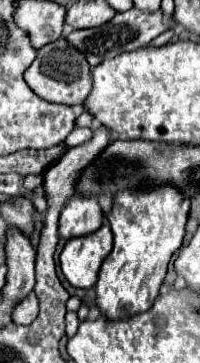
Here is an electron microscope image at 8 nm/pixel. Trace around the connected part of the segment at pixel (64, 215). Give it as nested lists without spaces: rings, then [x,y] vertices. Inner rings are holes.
[[[75,195],[67,201],[59,217],[59,235],[63,239],[83,237],[101,227],[103,213],[95,195]]]

